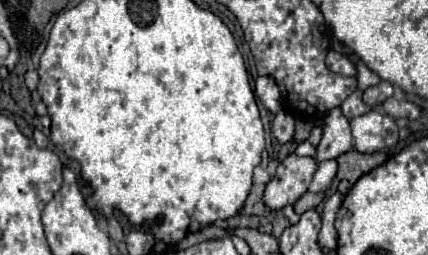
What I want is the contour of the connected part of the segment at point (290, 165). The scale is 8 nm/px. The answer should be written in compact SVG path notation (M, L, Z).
M289 154L279 166L273 180L267 184L263 192L263 202L271 210L281 210L287 204L295 204L309 188L309 182L317 170L317 162L313 158L301 158L297 154Z

